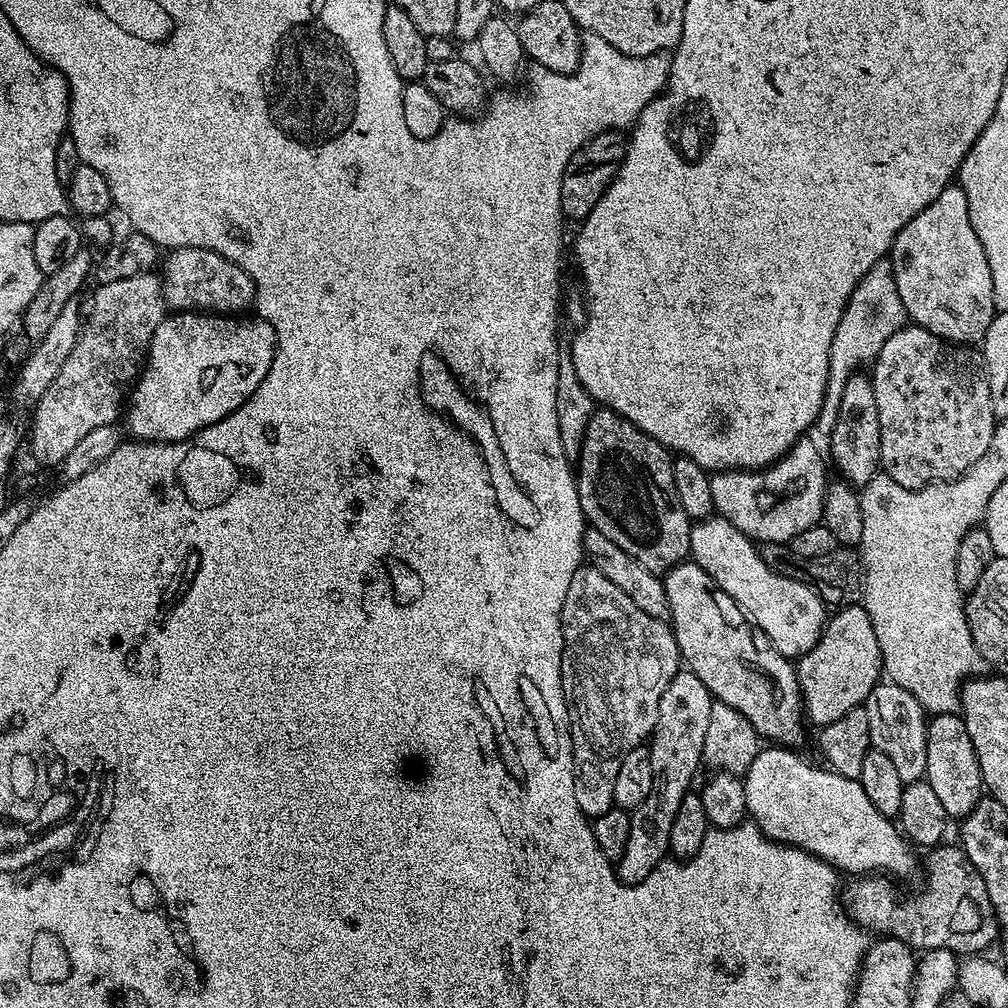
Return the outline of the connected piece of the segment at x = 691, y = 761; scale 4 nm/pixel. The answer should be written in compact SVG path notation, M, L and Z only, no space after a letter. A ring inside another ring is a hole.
M678 670L672 680L666 686L658 702L658 716L656 724L650 733L650 747L648 757L652 767L652 795L648 797L647 804L639 804L631 809L630 815L630 838L626 844L624 855L618 862L618 878L624 884L641 884L644 877L650 875L661 860L665 859L668 852L668 838L670 836L670 826L674 824L674 814L678 814L678 802L693 787L692 775L696 772L696 767L701 767L704 735L706 734L706 722L710 722L710 710L714 703L714 697L710 690L692 672Z

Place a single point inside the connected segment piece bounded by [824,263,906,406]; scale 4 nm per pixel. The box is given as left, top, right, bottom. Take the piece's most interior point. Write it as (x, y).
(874, 312)

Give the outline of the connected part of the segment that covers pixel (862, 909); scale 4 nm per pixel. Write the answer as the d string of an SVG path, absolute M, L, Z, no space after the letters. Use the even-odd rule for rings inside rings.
M941 843L931 849L928 856L923 857L922 872L928 881L921 892L913 896L903 896L887 875L864 876L852 878L848 885L842 888L842 907L848 913L853 924L872 934L883 934L885 937L901 940L913 950L919 948L946 949L953 954L971 953L971 948L980 948L984 944L984 936L977 925L971 923L967 915L974 918L965 906L966 893L964 892L966 870L969 866L964 856L964 849L955 843Z

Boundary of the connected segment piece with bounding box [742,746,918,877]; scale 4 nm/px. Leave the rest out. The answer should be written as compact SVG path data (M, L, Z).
M761 747L754 762L750 762L747 772L742 776L747 815L751 823L756 824L765 836L776 843L790 844L794 848L806 850L811 856L826 861L841 873L859 873L860 864L881 864L893 877L908 876L915 868L917 871L918 856L916 860L912 853L913 845L905 839L899 827L889 817L883 816L874 806L874 802L870 802L870 798L866 798L866 790L862 790L860 781L846 778L827 767L819 767L811 768L791 747Z

